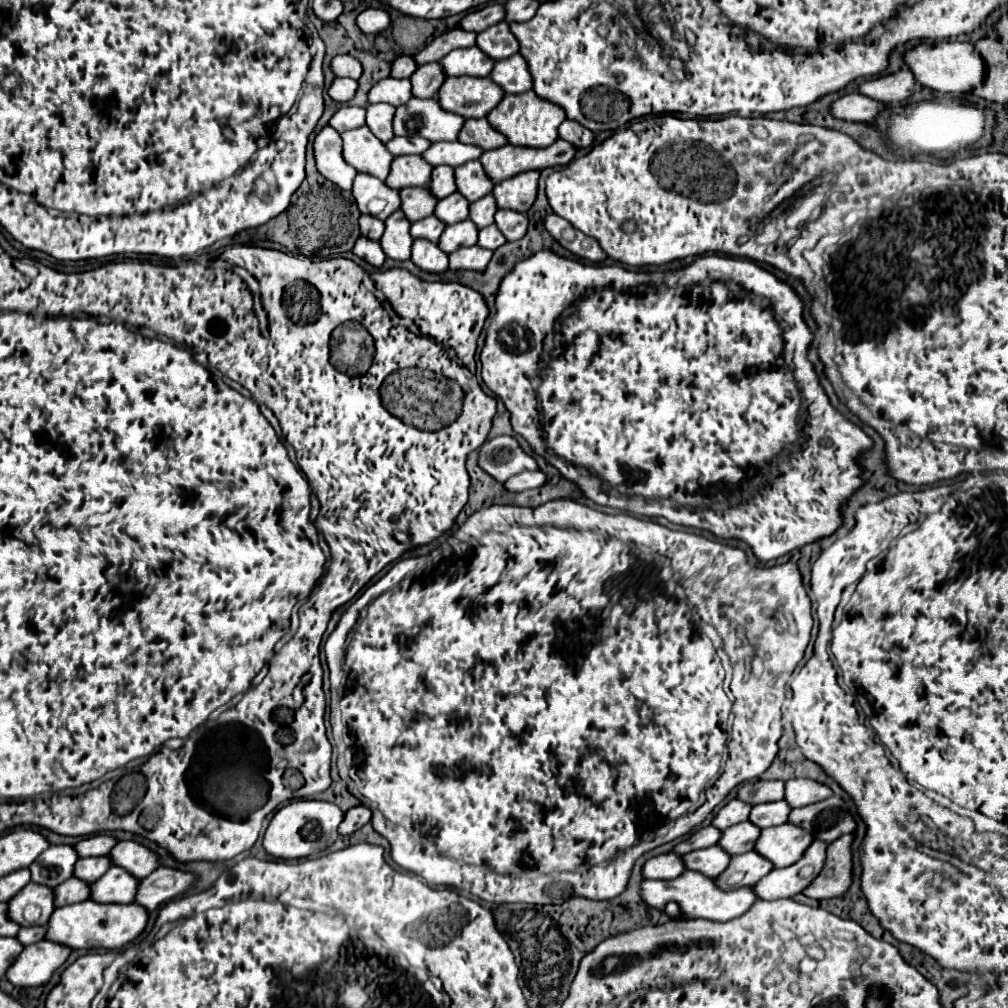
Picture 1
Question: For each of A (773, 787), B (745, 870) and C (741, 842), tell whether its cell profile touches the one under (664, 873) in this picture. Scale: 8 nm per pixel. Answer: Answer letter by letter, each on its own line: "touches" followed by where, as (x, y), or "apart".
A: apart
B: apart
C: apart

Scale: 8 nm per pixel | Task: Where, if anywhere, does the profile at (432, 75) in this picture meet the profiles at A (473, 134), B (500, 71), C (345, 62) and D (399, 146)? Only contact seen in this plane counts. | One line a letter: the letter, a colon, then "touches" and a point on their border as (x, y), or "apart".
A: apart
B: apart
C: apart
D: apart

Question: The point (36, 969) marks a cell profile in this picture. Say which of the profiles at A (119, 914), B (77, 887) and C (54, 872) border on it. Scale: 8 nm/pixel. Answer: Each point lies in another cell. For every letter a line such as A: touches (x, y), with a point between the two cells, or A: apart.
A: touches (57, 943)
B: apart
C: apart

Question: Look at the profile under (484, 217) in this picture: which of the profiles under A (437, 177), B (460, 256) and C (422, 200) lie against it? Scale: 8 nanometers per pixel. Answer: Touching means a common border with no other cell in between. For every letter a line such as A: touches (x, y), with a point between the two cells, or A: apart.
A: apart
B: apart
C: apart

